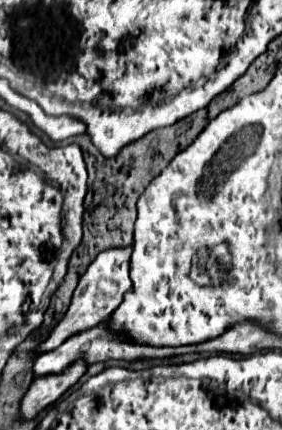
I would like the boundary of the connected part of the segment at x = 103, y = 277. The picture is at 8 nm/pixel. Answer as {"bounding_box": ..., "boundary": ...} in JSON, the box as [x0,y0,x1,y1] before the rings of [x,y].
{"bounding_box":[39,247,133,353],"boundary":[[[115,247],[115,249],[107,249],[103,253],[99,253],[95,257],[95,261],[89,265],[87,273],[79,279],[79,285],[73,293],[73,299],[71,299],[71,305],[69,305],[69,311],[63,315],[63,319],[57,323],[57,327],[51,331],[51,337],[39,345],[39,353],[45,353],[45,351],[51,351],[55,347],[59,347],[67,337],[79,333],[79,331],[85,331],[85,329],[91,329],[95,327],[101,319],[105,319],[107,315],[111,315],[119,303],[123,301],[123,295],[133,287],[131,279],[129,279],[129,263],[131,263],[131,253],[133,253],[133,247]]]}

